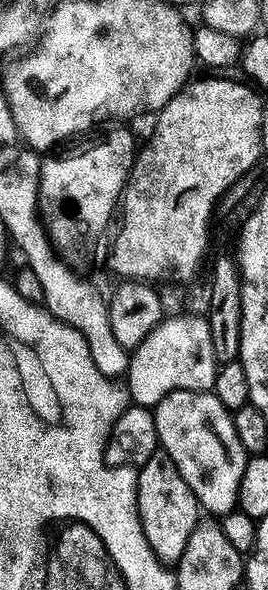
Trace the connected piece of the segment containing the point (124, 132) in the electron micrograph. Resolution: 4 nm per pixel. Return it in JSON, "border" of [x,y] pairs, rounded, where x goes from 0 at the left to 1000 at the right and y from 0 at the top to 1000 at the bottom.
{"border":[[[466,214],[425,217],[437,219],[399,225],[351,251],[332,251],[321,258],[287,258],[276,264],[228,264],[216,271],[175,271],[175,268],[153,271],[146,371],[164,380],[201,422],[246,436],[332,427],[358,417],[362,405],[403,390],[407,371],[418,369],[433,353],[440,358],[466,331],[466,308],[496,285],[504,249],[496,251],[496,231]]]}

